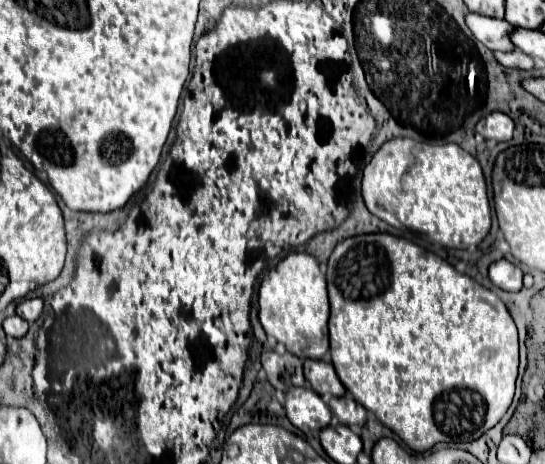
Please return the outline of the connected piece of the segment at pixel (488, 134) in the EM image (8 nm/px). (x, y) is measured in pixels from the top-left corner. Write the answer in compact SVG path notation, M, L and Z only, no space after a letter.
M491 112L489 116L477 122L477 132L485 140L505 142L505 140L511 140L513 136L513 120L503 112Z

